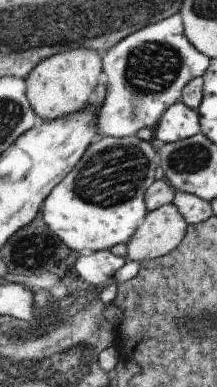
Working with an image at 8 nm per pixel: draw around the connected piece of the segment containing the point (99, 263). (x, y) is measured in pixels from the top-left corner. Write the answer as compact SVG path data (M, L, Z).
M96 251L81 255L75 262L74 271L86 282L102 286L112 282L114 275L126 261L112 251Z

